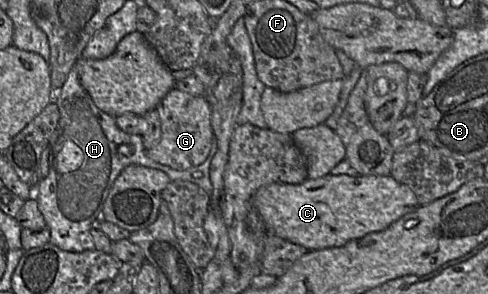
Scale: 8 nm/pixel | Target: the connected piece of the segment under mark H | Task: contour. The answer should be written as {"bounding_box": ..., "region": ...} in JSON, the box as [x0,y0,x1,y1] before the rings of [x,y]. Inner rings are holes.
{"bounding_box":[36,67,194,253],"region":[[[76,67],[71,69],[62,88],[55,91],[52,90],[52,102],[57,104],[60,118],[51,138],[49,174],[38,184],[36,200],[39,210],[44,216],[46,226],[50,230],[50,243],[58,248],[73,253],[95,249],[91,236],[92,223],[96,220],[101,221],[103,207],[112,186],[123,169],[128,165],[138,164],[158,169],[166,173],[170,179],[193,182],[194,174],[191,168],[187,170],[174,170],[147,157],[147,149],[143,145],[142,136],[123,132],[117,126],[115,117],[103,112],[94,104],[91,96],[80,83]],[[122,145],[129,146],[131,155],[124,155],[119,152],[119,148]]]}

